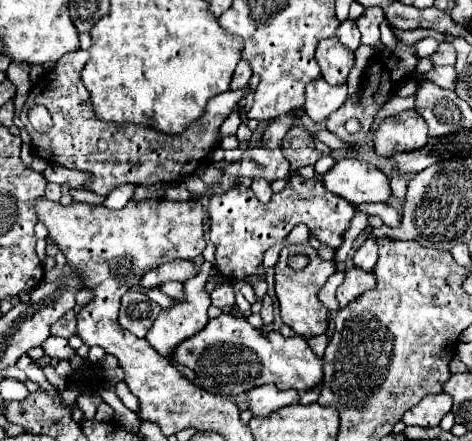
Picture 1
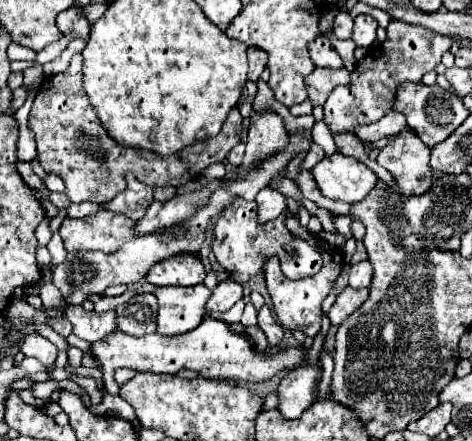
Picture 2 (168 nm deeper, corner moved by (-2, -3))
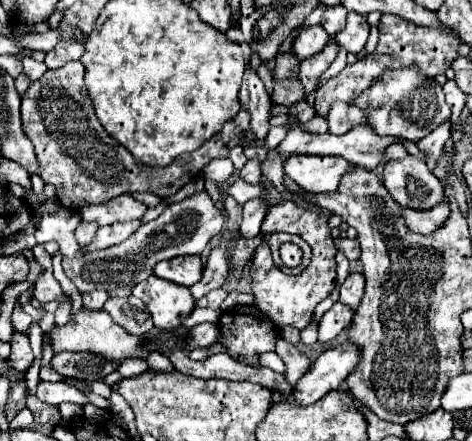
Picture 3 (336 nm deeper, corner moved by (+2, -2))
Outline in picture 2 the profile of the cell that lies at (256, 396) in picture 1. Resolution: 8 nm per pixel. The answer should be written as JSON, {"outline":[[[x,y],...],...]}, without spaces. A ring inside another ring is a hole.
{"outline":[[[320,363],[298,367],[286,373],[286,377],[278,387],[278,395],[280,395],[278,411],[286,419],[298,419],[316,401],[314,393],[316,393],[316,383],[320,379],[320,373],[322,373]]]}

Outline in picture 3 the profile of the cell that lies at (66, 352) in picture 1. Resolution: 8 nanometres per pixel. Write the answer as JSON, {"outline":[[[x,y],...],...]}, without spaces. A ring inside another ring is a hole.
{"outline":[[[16,332],[16,338],[12,338],[10,362],[12,362],[12,366],[18,372],[26,372],[30,368],[30,364],[34,362],[34,354],[32,354],[32,348],[30,348],[30,340],[22,332]]]}

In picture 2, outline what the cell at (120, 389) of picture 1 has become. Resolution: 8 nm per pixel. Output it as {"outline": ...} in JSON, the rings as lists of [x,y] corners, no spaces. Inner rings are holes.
{"outline":[[[204,319],[194,331],[182,335],[142,335],[132,337],[116,329],[114,333],[106,335],[106,339],[92,343],[90,347],[92,357],[100,363],[102,377],[106,383],[106,391],[118,395],[120,386],[114,380],[114,371],[118,367],[130,367],[140,371],[151,371],[157,374],[177,374],[180,369],[198,371],[206,379],[232,379],[240,383],[256,383],[270,379],[302,361],[302,351],[296,347],[290,349],[274,349],[266,353],[258,353],[252,349],[252,343],[238,333],[232,333],[228,323],[220,319]]]}

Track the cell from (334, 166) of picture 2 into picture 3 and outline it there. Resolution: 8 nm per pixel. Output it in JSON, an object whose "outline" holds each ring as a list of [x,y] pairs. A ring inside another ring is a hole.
{"outline":[[[338,156],[326,158],[288,158],[284,162],[284,172],[296,184],[312,194],[332,194],[338,192],[340,180],[346,172],[350,172],[354,164],[346,162]]]}

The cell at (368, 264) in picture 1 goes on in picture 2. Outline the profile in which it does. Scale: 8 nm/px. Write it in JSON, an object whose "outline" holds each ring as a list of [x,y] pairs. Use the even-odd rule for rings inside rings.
{"outline":[[[362,261],[350,267],[350,279],[348,279],[350,287],[362,289],[362,287],[368,287],[370,281],[372,281],[372,267],[368,261]]]}

